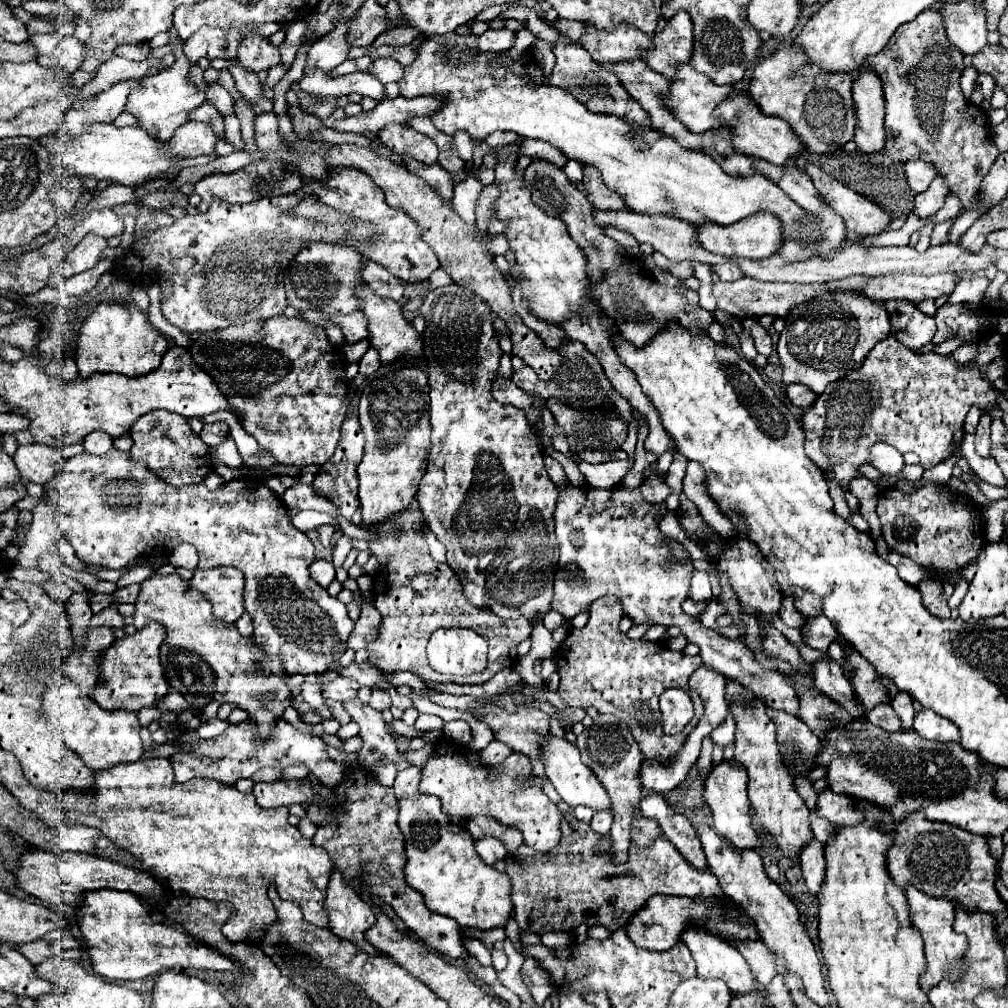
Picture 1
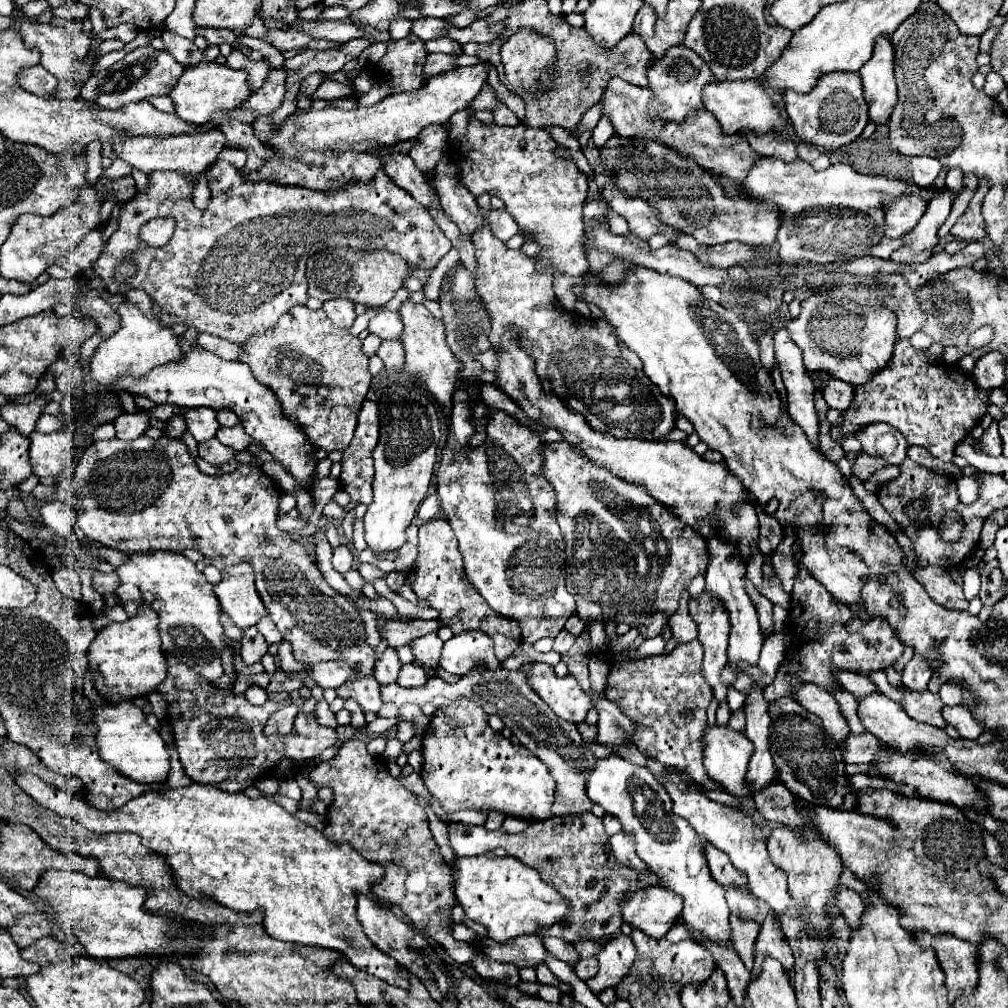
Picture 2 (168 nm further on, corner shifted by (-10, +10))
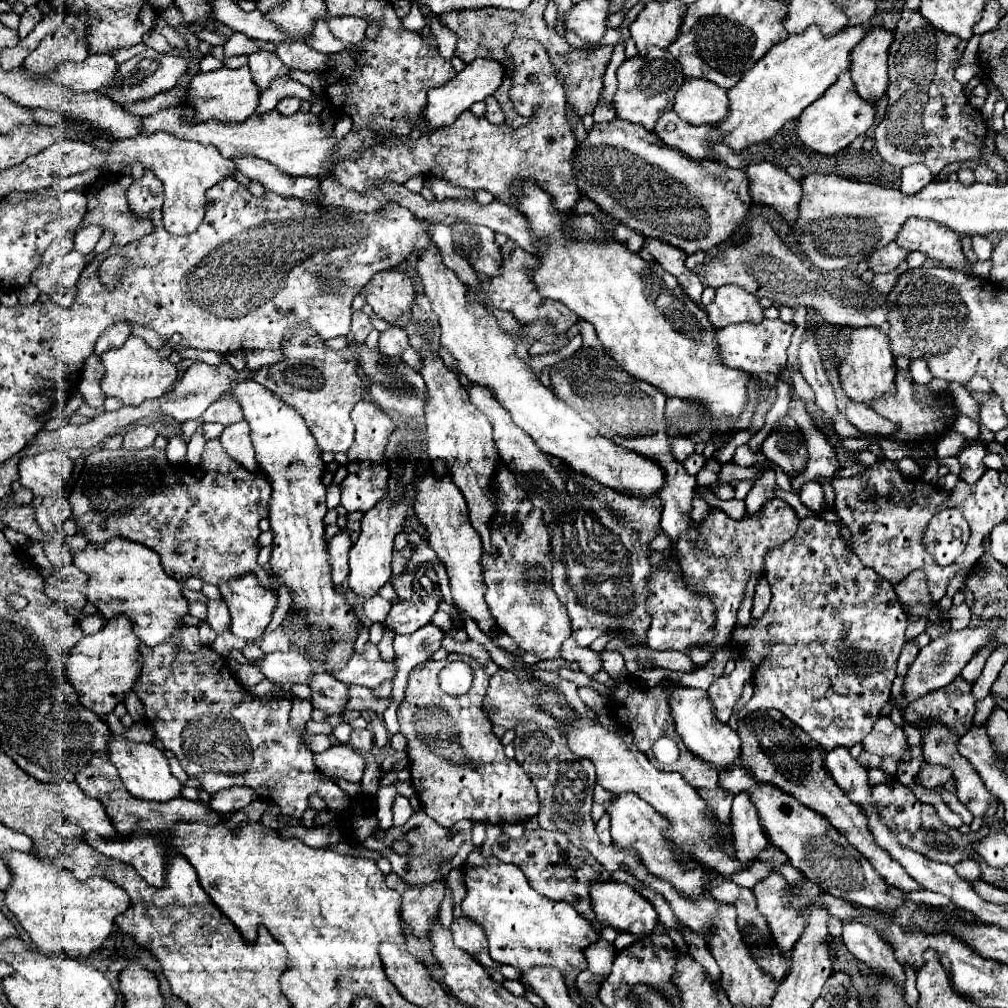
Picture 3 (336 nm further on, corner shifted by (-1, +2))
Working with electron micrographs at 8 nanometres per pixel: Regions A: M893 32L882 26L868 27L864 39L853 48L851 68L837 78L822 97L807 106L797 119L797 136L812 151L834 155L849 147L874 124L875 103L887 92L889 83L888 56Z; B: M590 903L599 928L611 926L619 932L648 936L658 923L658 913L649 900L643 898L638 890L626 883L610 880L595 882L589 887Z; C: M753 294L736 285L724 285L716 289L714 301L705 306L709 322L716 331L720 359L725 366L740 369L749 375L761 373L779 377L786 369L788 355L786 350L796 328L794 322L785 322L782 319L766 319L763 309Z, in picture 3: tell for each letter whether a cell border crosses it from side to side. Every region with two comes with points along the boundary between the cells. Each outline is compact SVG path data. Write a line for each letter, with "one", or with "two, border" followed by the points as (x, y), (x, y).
A: two, border (849, 69), (850, 79), (855, 90), (864, 99), (874, 103)
B: one
C: two, border (763, 317), (758, 323), (749, 321), (735, 322), (717, 329)

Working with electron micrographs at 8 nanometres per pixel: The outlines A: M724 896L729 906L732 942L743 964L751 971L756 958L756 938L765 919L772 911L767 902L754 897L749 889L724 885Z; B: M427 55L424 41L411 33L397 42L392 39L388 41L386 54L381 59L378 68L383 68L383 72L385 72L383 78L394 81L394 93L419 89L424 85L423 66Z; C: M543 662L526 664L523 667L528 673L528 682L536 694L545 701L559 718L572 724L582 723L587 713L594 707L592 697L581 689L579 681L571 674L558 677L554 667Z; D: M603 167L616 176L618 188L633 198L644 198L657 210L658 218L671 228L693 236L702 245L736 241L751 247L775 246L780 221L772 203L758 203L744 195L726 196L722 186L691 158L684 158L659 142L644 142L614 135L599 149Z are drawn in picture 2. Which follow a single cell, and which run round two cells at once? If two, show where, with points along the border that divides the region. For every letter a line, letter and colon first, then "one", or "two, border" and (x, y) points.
A: two, border (731, 912), (733, 910), (736, 911), (741, 918), (751, 920), (759, 927)
B: one
C: one
D: one

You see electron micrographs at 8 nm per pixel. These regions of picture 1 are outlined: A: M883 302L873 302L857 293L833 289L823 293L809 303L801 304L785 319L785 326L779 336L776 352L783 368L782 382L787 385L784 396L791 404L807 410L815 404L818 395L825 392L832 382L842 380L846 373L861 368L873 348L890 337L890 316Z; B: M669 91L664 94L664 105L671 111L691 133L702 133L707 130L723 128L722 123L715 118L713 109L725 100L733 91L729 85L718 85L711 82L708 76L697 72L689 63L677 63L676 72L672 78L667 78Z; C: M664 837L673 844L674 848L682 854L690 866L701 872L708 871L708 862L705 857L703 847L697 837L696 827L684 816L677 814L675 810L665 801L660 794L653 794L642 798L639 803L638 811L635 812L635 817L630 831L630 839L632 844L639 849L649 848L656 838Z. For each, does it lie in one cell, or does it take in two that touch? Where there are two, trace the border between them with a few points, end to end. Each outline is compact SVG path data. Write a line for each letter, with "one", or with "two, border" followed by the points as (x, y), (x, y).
A: two, border (787, 387), (791, 383), (798, 382), (810, 387), (818, 394)
B: one
C: two, border (637, 811), (645, 818), (654, 819), (660, 825), (664, 836)

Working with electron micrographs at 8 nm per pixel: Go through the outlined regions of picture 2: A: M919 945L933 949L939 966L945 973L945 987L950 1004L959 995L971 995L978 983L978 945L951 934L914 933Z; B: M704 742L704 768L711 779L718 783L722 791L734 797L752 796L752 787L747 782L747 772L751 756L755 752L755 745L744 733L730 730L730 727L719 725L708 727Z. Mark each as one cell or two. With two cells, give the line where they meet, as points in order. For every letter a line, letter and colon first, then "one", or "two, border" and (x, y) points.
A: one
B: one

